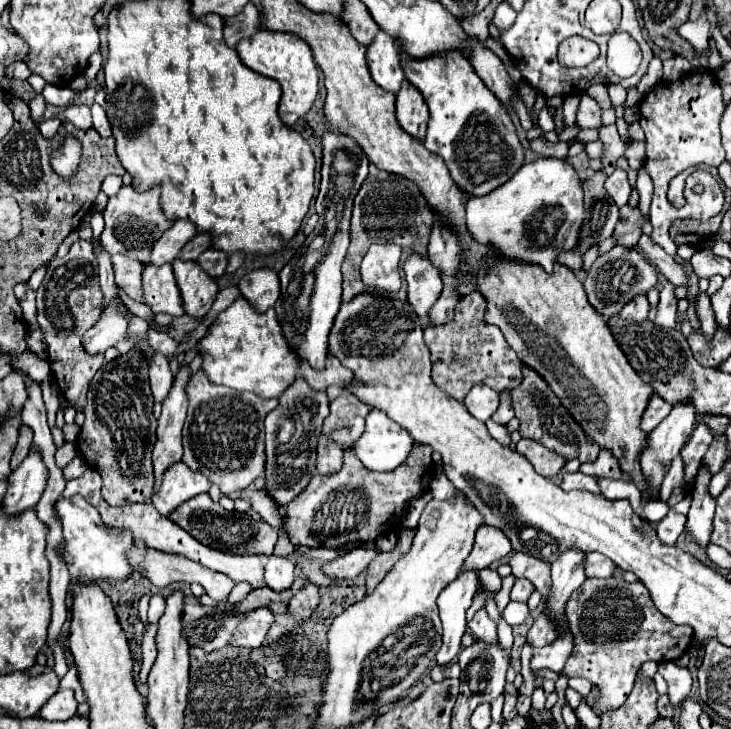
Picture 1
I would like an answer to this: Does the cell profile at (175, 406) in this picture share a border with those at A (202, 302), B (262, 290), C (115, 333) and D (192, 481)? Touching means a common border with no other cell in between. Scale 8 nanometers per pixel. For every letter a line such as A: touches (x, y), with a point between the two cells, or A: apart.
A: apart
B: apart
C: apart
D: touches (164, 470)

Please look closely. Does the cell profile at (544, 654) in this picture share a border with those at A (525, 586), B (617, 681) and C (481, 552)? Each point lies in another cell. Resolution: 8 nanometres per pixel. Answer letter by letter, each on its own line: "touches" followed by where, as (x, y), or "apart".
A: apart
B: touches (572, 648)
C: apart

